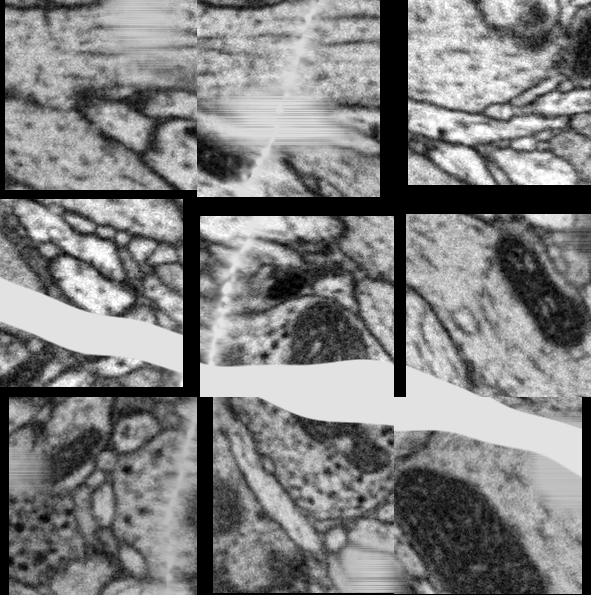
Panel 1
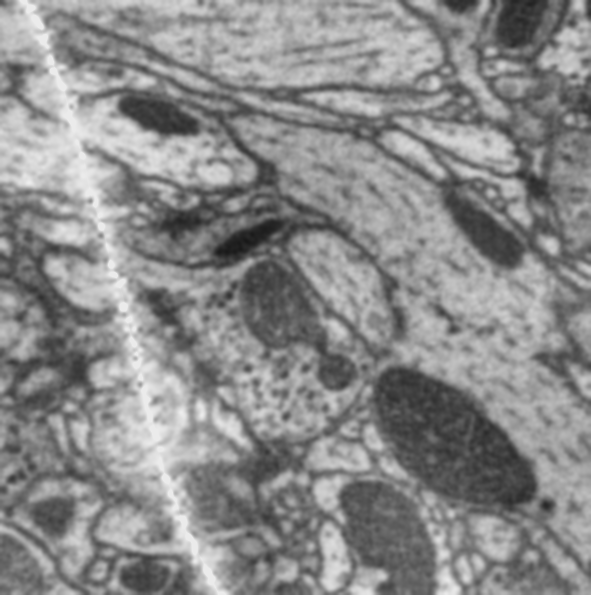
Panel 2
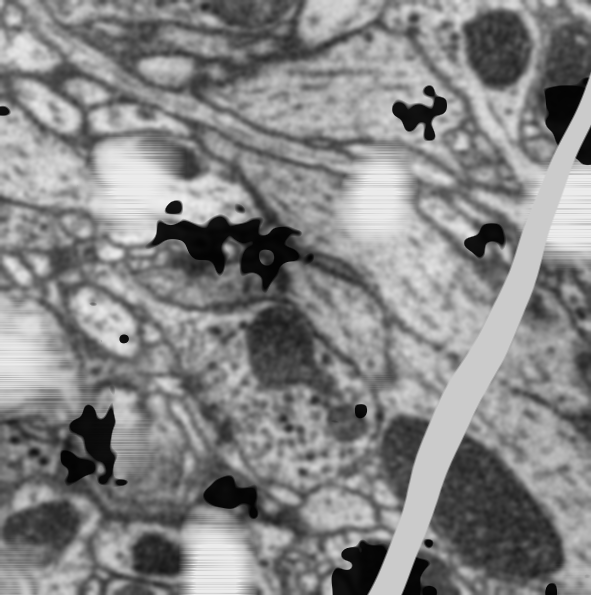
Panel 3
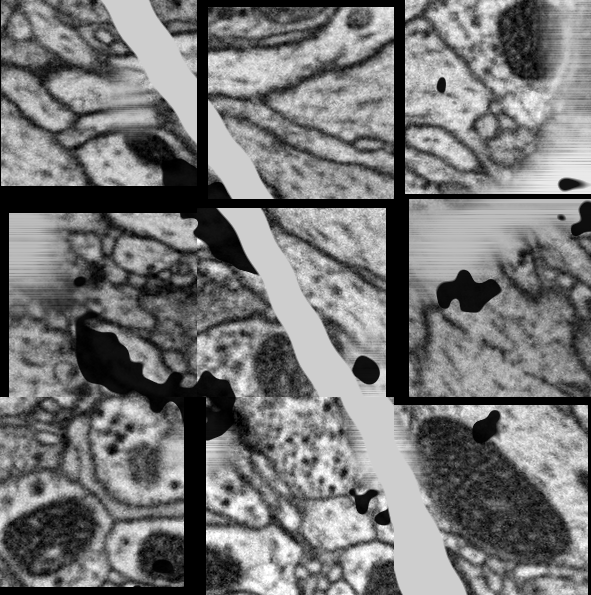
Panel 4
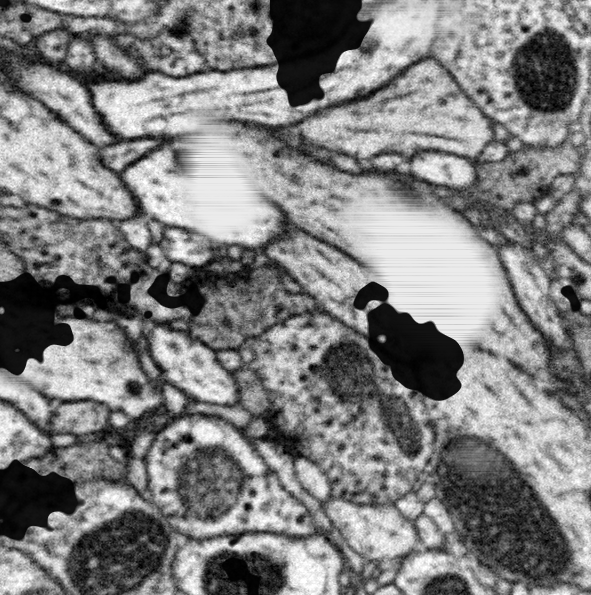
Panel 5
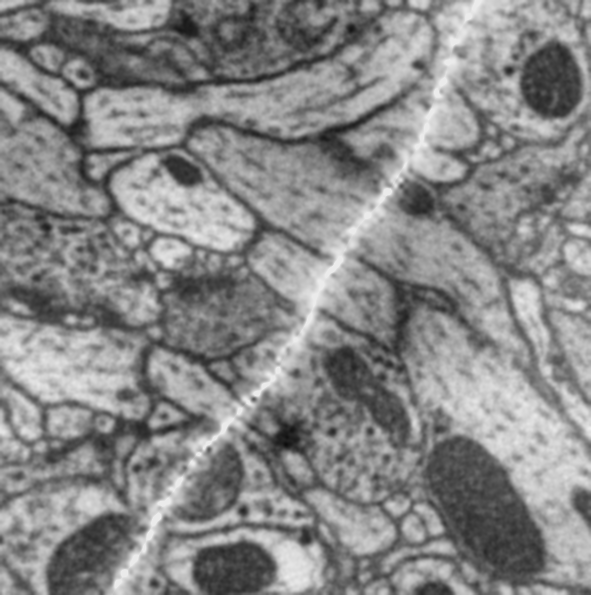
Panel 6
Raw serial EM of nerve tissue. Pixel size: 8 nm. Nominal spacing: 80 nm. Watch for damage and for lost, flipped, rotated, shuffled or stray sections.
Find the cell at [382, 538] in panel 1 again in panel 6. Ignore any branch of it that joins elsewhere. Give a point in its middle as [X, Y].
[364, 531]

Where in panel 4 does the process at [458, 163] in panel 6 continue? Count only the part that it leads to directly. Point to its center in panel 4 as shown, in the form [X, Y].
[439, 142]

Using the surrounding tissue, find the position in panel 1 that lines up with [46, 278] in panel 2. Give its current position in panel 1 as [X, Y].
[66, 288]

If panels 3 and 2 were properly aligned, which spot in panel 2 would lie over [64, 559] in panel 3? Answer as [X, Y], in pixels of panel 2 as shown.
[79, 537]

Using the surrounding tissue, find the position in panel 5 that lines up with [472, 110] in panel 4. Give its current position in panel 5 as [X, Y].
[488, 145]

